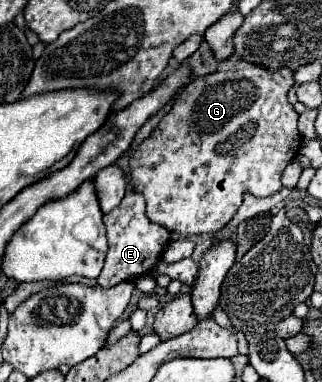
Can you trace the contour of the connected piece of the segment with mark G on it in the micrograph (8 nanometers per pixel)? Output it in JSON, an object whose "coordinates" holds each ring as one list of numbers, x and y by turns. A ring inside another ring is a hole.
{"coordinates":[[231,55,231,59,225,59,223,63,219,63,219,69,211,75,205,77,197,77,193,79,173,101,169,113,163,115,163,119,159,121,159,125,153,129,153,133,139,143,135,155,129,161,129,175,131,175,131,187,135,193,141,193,145,197,147,203,147,217,153,223,161,223,163,227,167,227,171,233,179,233,179,235,201,235,201,233,215,233,219,229,223,229,233,215,237,213,237,209,243,203,243,197,249,193,253,197,269,197,275,191,281,189,281,173,283,169,291,163,291,159,297,155,299,147,301,147,301,137,297,131,297,113,295,109,287,103,287,91,293,85,293,71,287,67,279,67,279,71,267,71,265,67,255,67,255,63,247,63,243,59,235,59,235,55]]}

